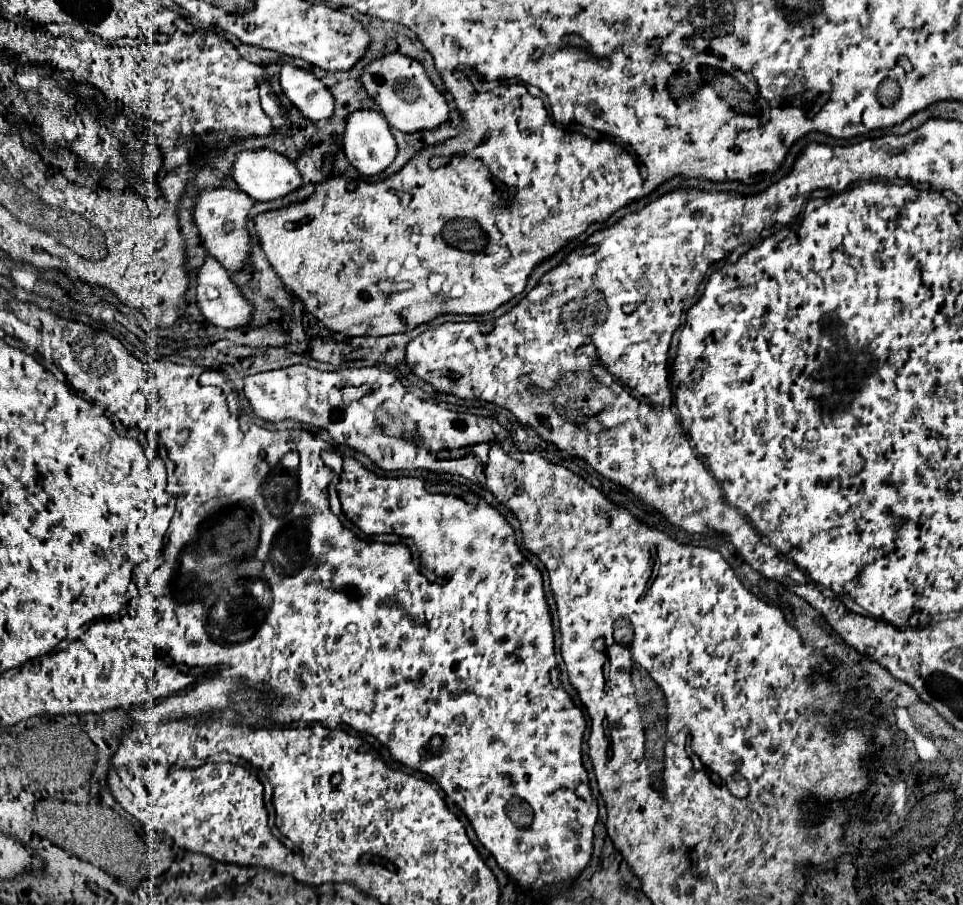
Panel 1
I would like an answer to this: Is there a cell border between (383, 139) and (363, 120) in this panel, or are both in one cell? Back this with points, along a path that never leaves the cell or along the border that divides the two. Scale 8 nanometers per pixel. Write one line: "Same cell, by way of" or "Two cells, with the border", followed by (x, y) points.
Same cell, by way of (377, 128)

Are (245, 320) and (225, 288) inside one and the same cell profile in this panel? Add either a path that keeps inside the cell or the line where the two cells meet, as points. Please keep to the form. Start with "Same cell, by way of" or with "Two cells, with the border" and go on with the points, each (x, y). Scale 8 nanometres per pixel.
Same cell, by way of (236, 303)

